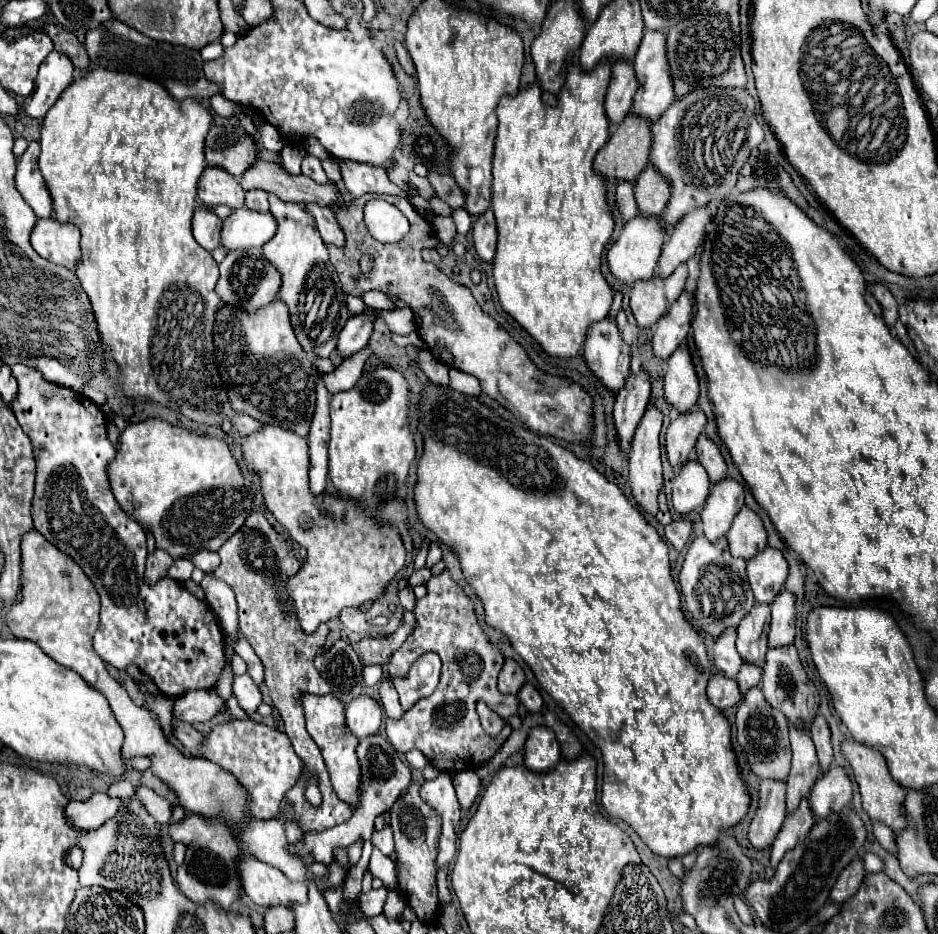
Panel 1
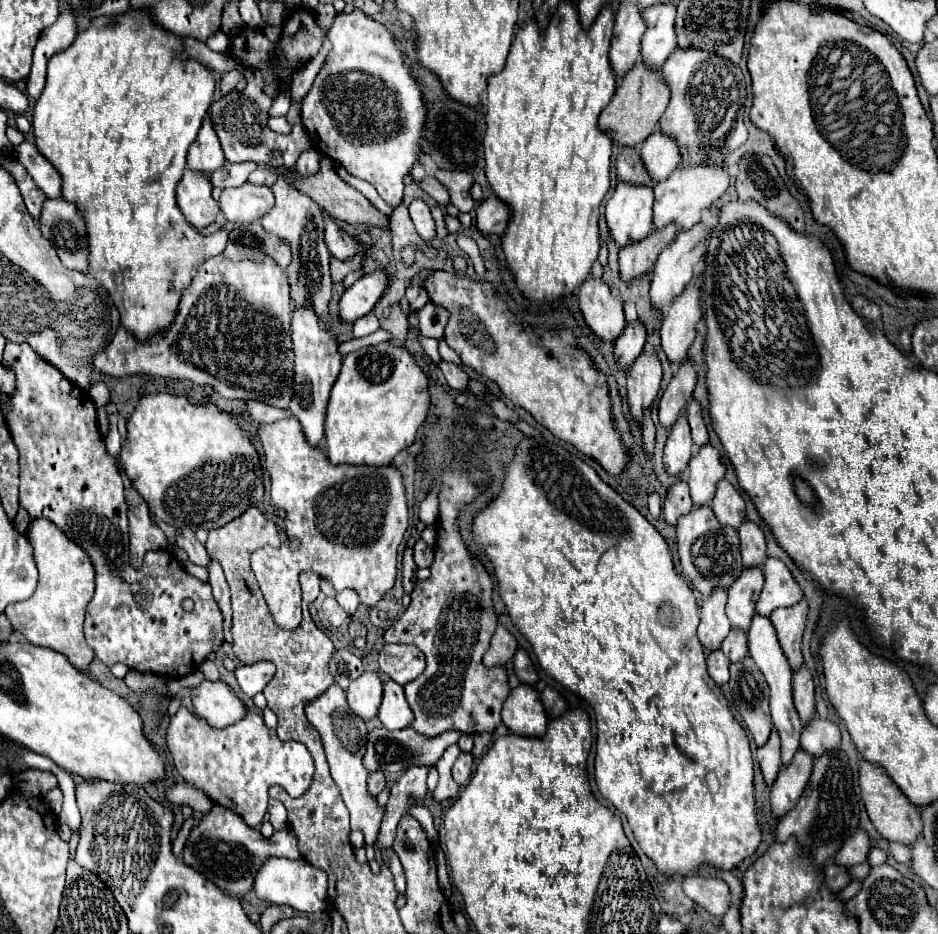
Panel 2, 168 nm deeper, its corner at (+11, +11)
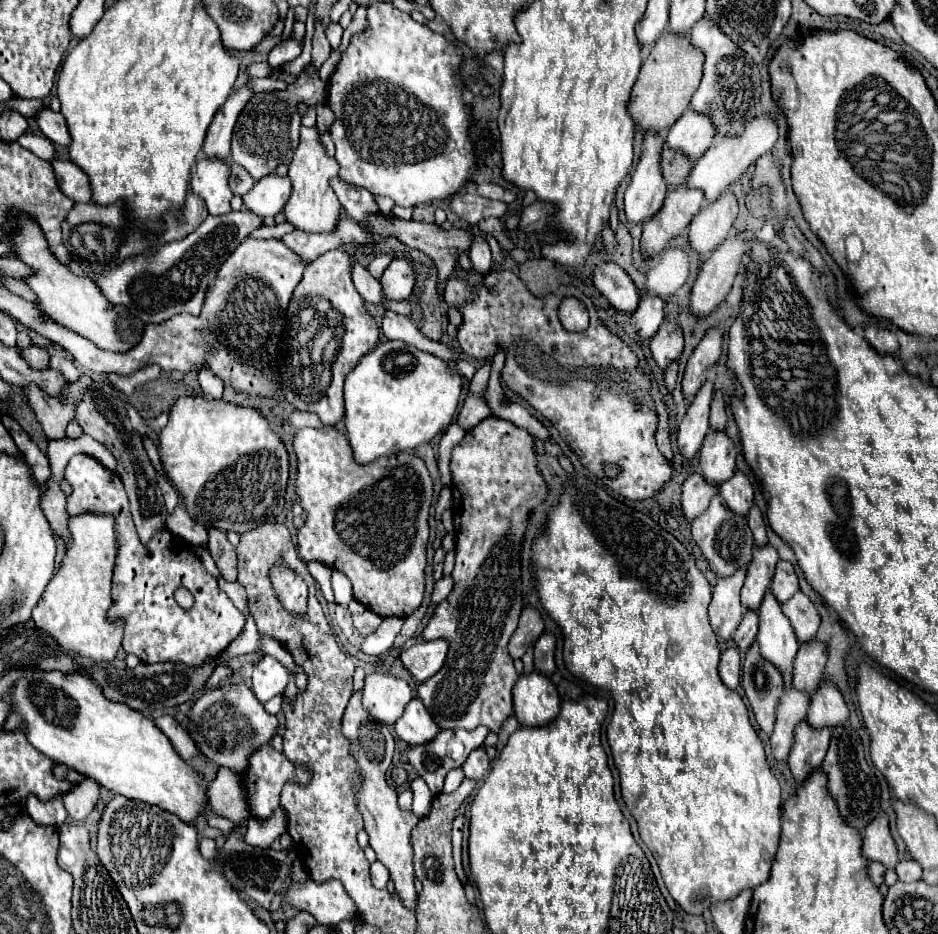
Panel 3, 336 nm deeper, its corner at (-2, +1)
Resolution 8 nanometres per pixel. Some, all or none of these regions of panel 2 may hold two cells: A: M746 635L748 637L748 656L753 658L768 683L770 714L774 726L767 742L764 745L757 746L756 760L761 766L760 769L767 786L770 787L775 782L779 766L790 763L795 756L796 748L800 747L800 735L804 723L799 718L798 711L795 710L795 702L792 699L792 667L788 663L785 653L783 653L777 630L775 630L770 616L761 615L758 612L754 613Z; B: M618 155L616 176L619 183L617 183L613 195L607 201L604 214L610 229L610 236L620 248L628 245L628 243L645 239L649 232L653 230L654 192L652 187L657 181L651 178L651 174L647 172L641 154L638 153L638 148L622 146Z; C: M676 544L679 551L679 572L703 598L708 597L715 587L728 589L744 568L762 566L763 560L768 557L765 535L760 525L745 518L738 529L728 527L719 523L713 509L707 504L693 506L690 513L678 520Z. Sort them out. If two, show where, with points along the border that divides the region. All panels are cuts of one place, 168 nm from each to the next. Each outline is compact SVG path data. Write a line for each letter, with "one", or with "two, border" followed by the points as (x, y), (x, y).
A: two, border (774, 726), (779, 735), (780, 761), (782, 763)
B: two, border (618, 180), (644, 183), (651, 187)
C: two, border (738, 529), (739, 551), (744, 567)

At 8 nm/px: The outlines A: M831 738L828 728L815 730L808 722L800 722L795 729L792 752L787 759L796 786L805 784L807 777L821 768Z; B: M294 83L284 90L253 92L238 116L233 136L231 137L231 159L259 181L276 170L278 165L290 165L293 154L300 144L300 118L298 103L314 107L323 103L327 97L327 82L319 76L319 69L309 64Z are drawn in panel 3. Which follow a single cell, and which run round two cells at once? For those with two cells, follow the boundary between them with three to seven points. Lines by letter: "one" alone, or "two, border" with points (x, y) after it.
A: one
B: one

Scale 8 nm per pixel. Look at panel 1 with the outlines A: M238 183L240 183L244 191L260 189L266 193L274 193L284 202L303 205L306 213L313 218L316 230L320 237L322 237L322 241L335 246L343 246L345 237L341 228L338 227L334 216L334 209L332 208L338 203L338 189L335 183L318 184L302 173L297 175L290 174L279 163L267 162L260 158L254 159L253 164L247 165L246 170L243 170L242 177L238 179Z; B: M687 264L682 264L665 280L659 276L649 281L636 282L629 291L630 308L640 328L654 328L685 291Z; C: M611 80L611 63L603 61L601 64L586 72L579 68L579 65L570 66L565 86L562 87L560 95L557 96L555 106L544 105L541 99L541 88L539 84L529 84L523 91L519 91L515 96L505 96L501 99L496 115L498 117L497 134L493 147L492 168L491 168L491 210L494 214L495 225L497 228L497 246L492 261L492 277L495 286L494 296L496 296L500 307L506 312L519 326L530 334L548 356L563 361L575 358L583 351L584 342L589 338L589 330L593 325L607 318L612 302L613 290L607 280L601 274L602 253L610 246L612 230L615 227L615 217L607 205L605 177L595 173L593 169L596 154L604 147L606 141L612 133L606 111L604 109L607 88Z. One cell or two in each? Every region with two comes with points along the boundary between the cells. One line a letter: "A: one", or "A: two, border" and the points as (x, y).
A: two, border (303, 205), (313, 202), (331, 207)
B: one
C: one

